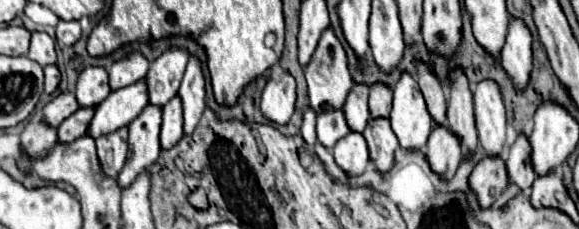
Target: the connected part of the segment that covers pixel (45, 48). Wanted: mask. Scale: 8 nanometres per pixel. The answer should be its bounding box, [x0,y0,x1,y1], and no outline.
[27,33,57,67]

